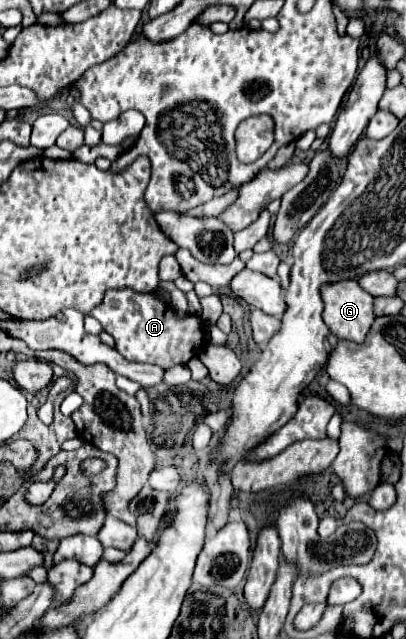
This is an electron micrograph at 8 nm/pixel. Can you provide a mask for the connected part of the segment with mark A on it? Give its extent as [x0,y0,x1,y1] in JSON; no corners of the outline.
[89,288,205,370]

